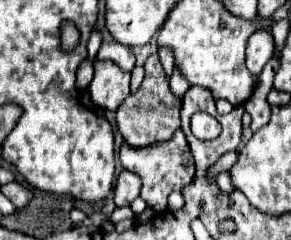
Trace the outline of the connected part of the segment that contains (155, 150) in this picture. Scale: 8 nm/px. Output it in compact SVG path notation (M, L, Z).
M177 130L177 134L173 134L171 142L155 142L149 146L129 146L127 142L123 142L121 150L119 150L119 160L123 164L125 170L135 172L141 182L141 198L155 210L155 212L163 212L167 210L167 198L171 192L181 192L193 178L195 178L195 162L193 162L193 154L189 150L189 144L183 136L181 130Z

